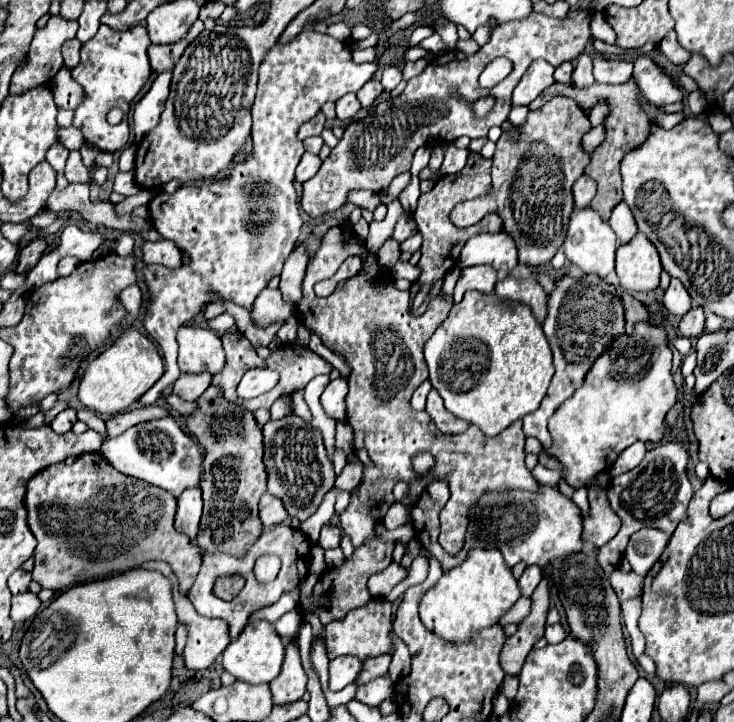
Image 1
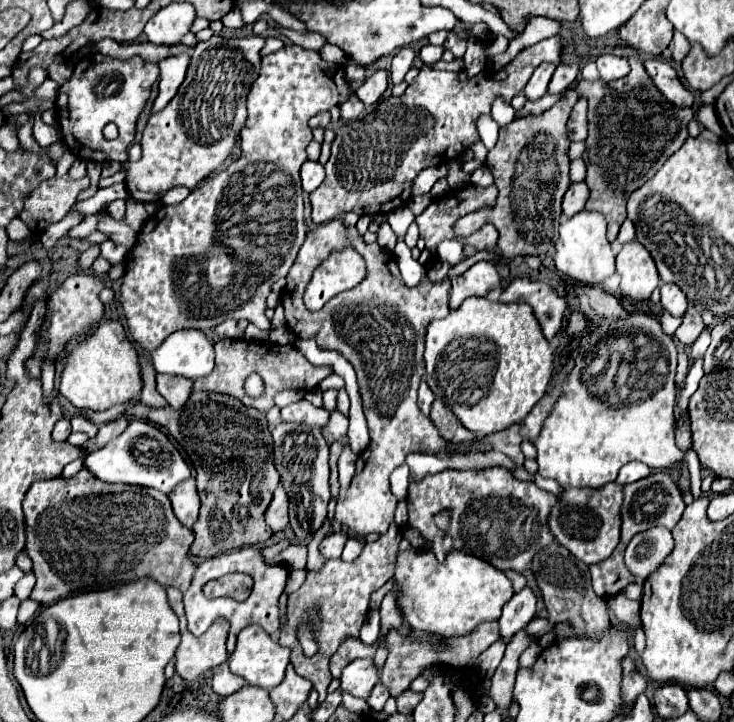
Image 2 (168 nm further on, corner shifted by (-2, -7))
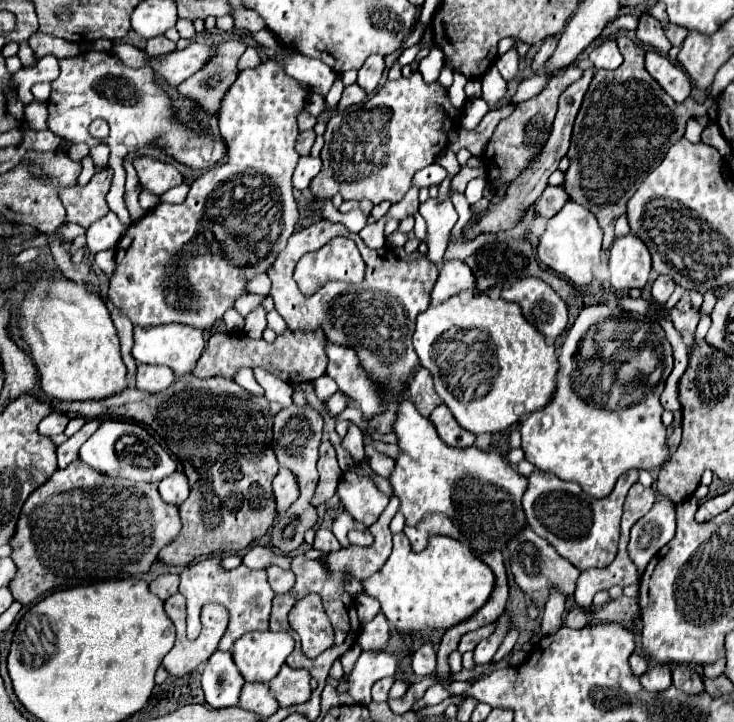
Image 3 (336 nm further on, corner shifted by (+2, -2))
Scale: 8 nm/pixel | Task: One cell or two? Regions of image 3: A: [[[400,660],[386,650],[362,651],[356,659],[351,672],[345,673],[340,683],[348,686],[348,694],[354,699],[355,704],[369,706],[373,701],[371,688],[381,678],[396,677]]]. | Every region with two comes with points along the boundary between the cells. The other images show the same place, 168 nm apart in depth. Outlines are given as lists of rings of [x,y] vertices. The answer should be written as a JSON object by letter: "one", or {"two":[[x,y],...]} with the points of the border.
{"A":"one"}

